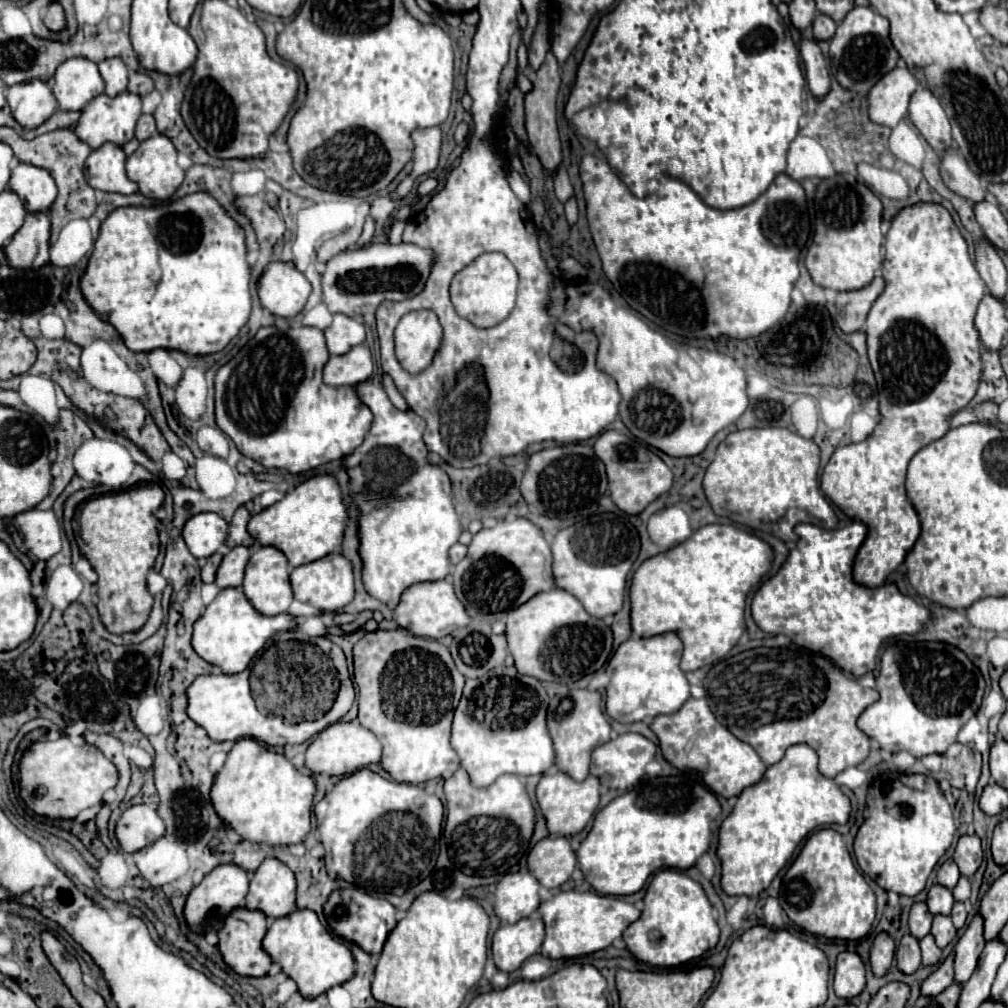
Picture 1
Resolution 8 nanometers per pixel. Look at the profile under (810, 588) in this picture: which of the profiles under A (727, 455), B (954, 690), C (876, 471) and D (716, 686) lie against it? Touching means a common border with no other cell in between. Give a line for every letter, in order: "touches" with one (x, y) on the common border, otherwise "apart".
A: touches (814, 525)
B: touches (881, 649)
C: touches (856, 556)
D: touches (825, 656)

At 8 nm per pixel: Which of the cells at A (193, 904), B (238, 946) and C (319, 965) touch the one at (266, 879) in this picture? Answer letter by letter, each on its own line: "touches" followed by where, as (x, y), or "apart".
A: touches (247, 893)
B: touches (259, 910)
C: touches (283, 915)

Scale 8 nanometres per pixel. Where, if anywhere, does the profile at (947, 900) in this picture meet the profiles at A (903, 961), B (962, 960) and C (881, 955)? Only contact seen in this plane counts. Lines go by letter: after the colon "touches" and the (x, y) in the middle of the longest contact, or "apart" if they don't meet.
A: apart
B: apart
C: apart

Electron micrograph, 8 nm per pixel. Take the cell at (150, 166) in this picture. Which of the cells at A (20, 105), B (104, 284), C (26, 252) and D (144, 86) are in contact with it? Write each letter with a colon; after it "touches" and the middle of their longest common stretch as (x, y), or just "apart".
A: apart
B: touches (163, 200)
C: apart
D: apart

